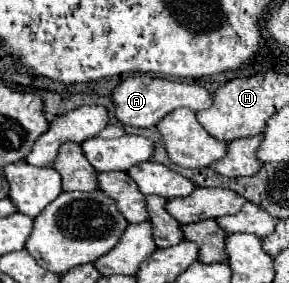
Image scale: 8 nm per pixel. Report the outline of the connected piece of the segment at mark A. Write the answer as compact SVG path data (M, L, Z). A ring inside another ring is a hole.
M146 74L126 78L112 94L116 104L116 116L120 122L138 126L138 128L152 128L156 126L166 114L176 108L190 108L194 112L206 110L212 106L212 94L198 86L198 84L184 84L184 82L170 82L164 78L152 78Z

